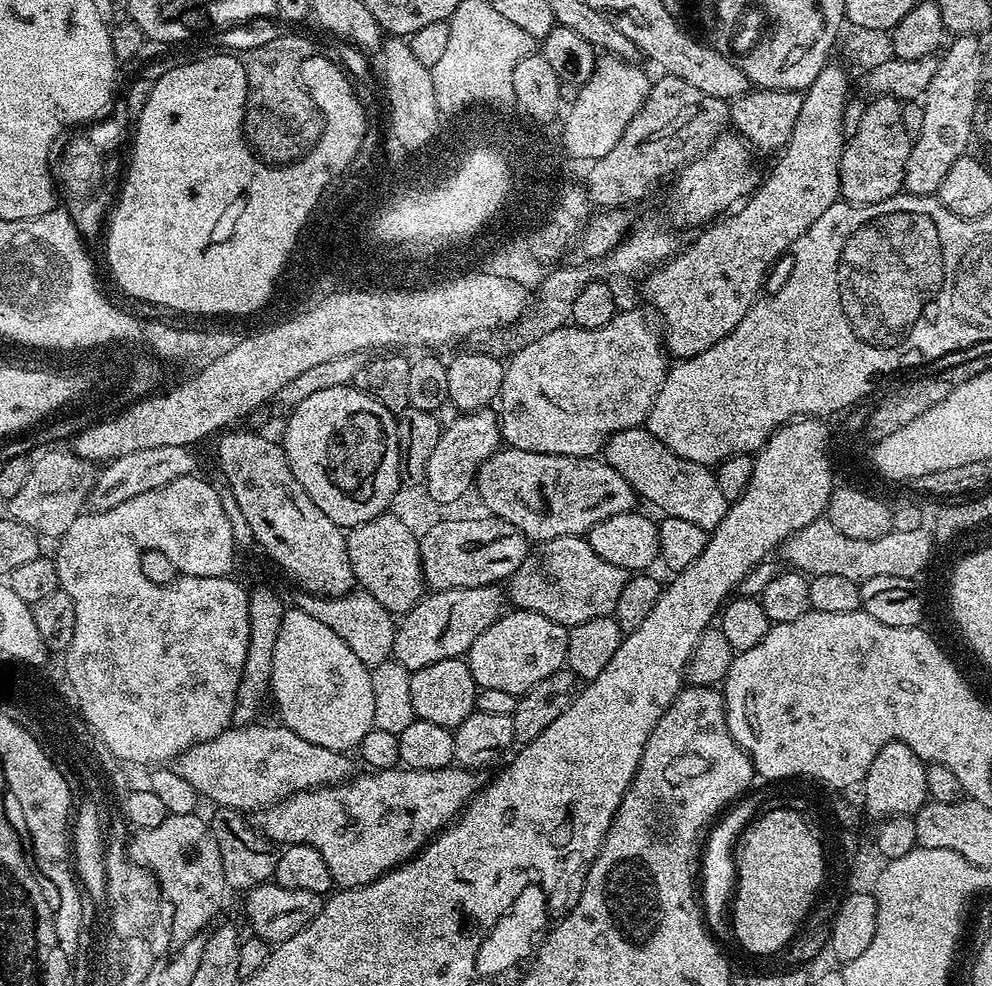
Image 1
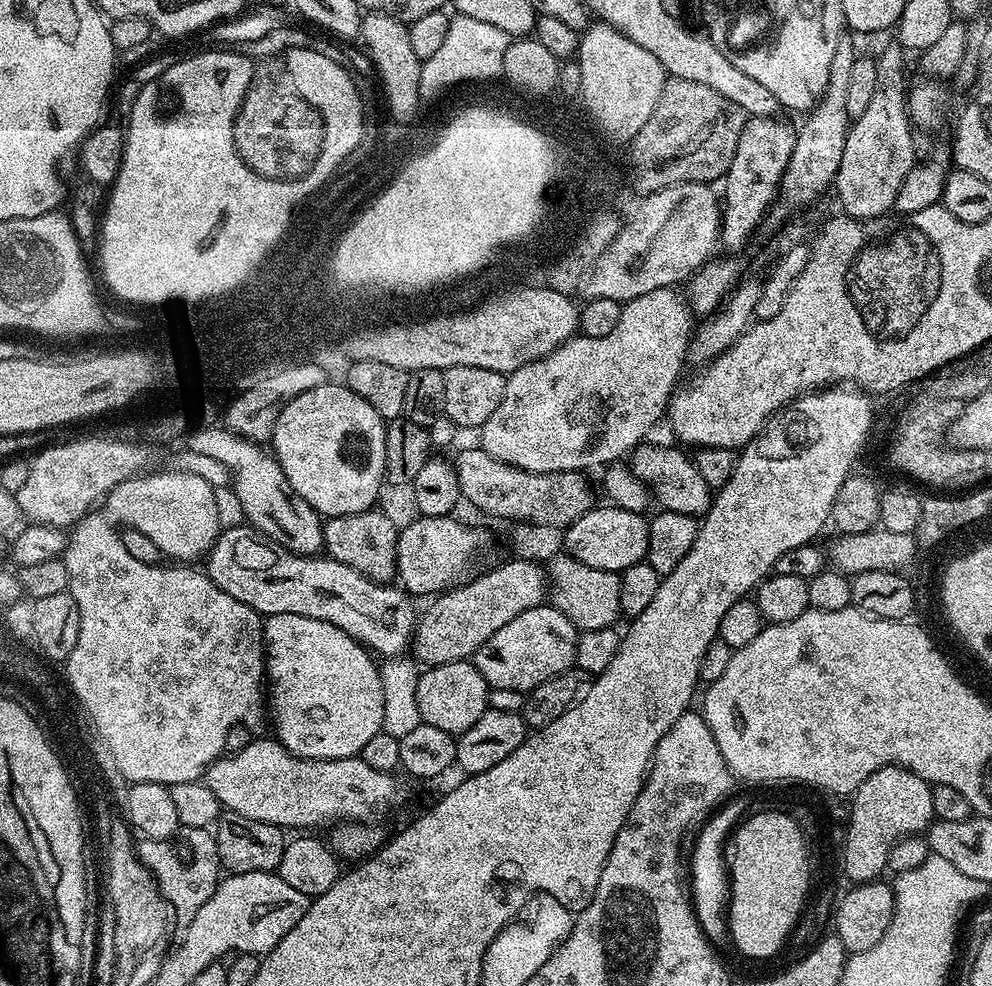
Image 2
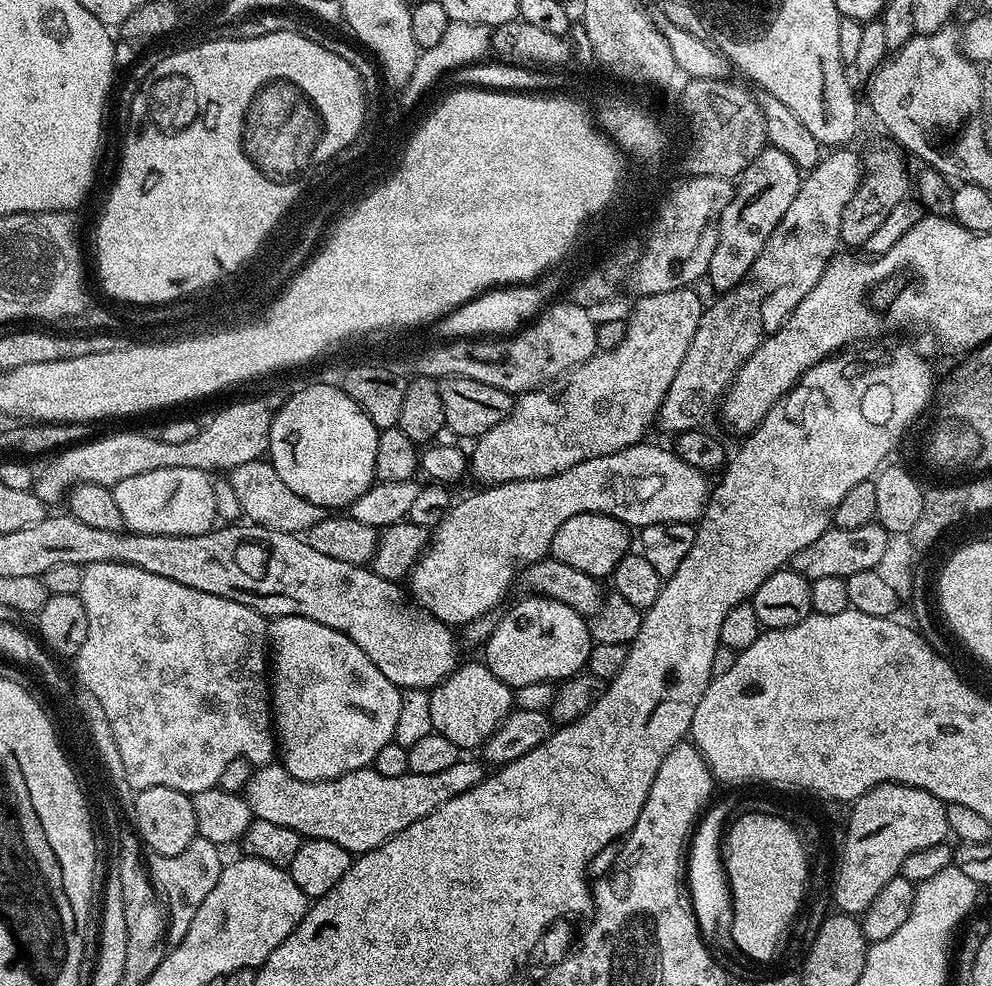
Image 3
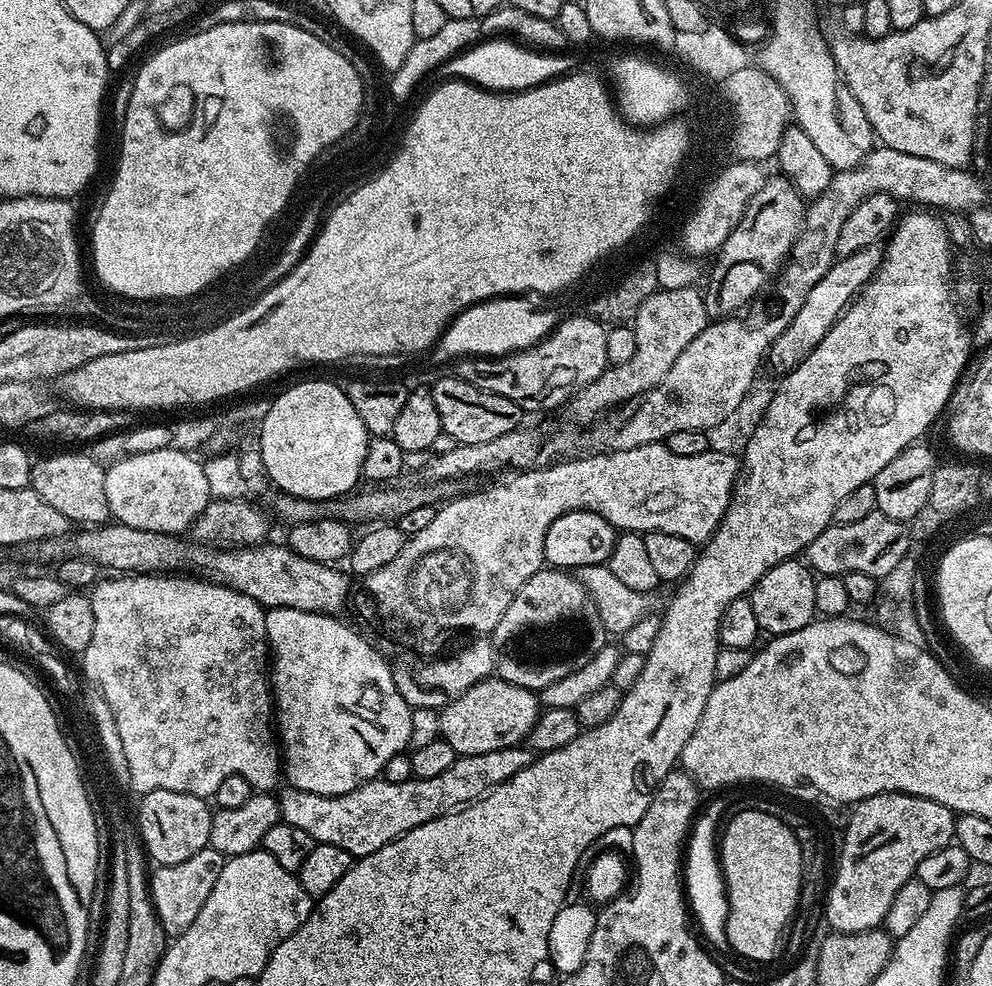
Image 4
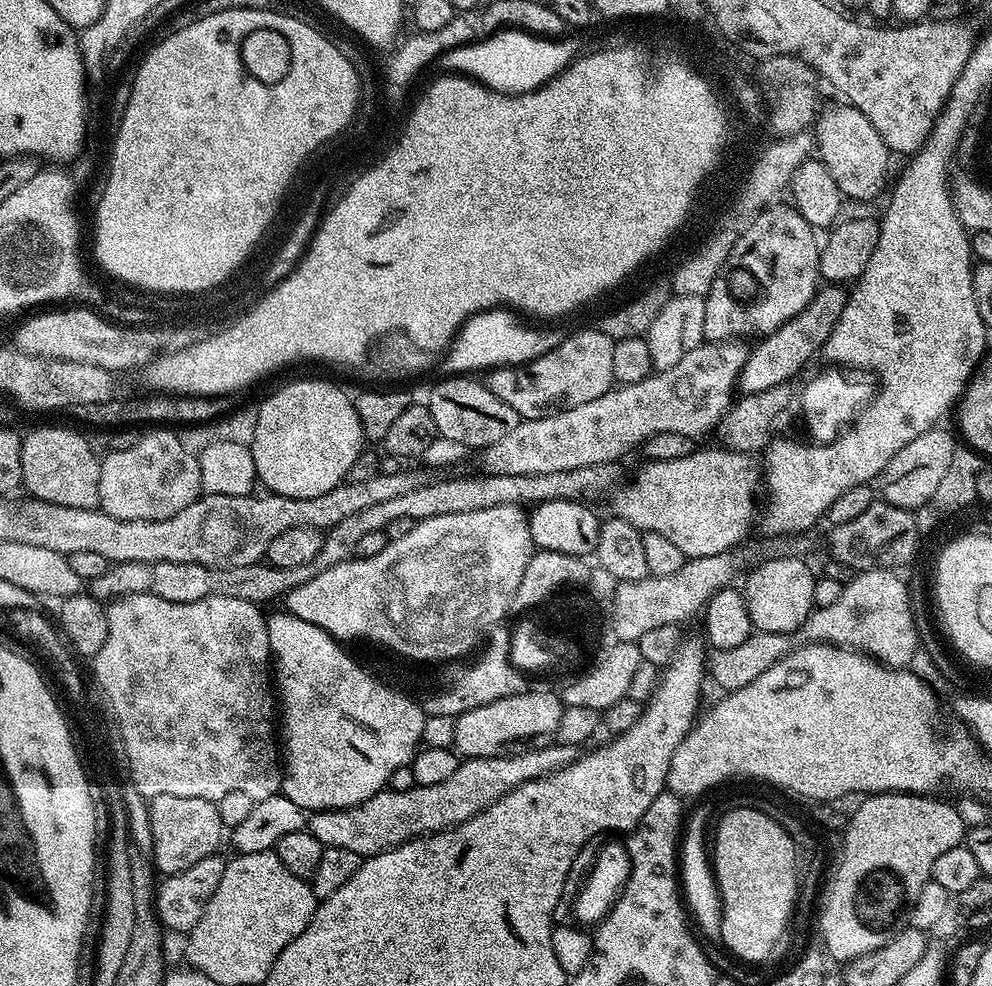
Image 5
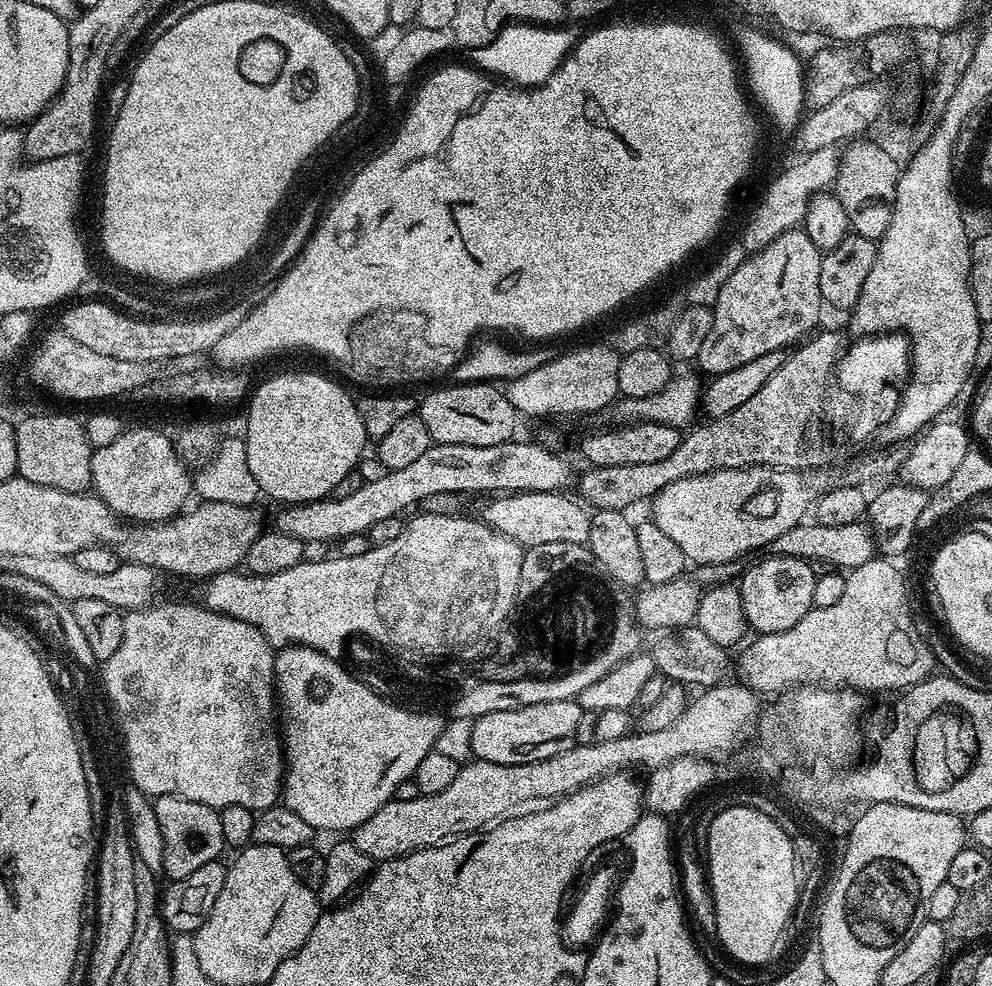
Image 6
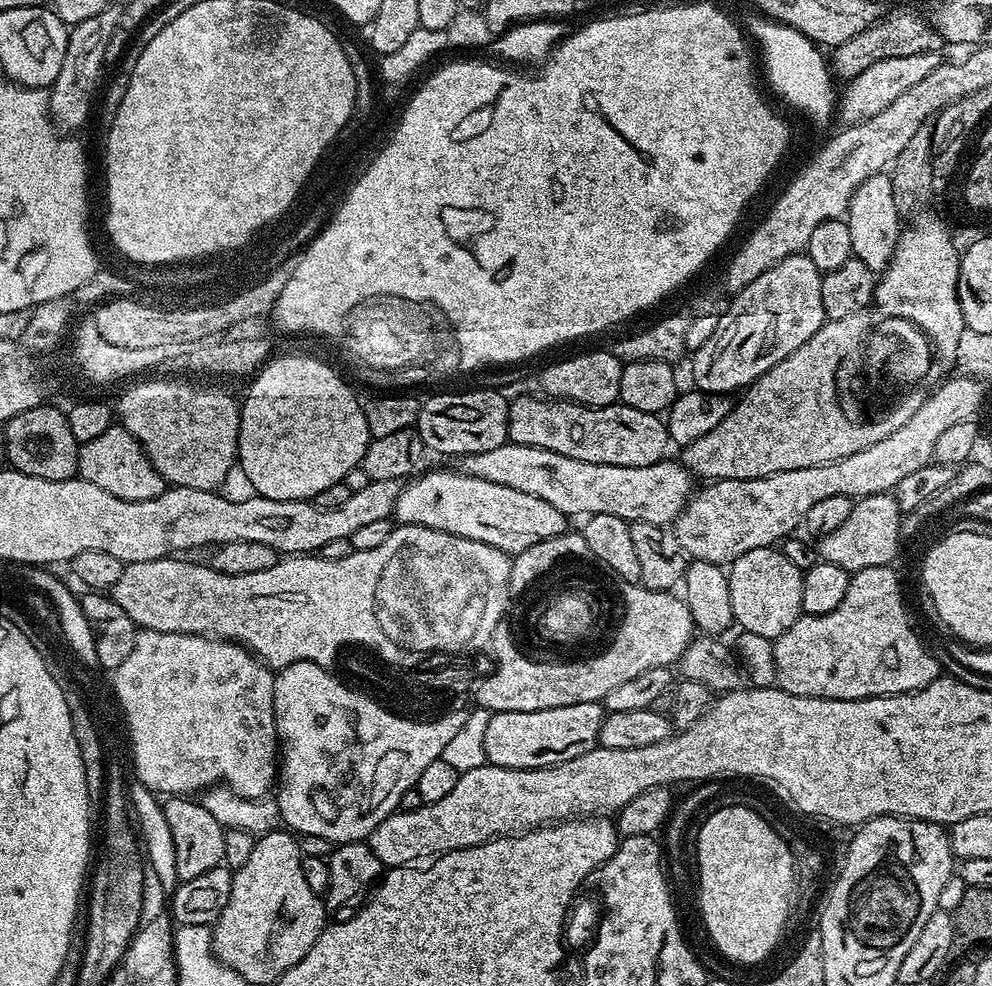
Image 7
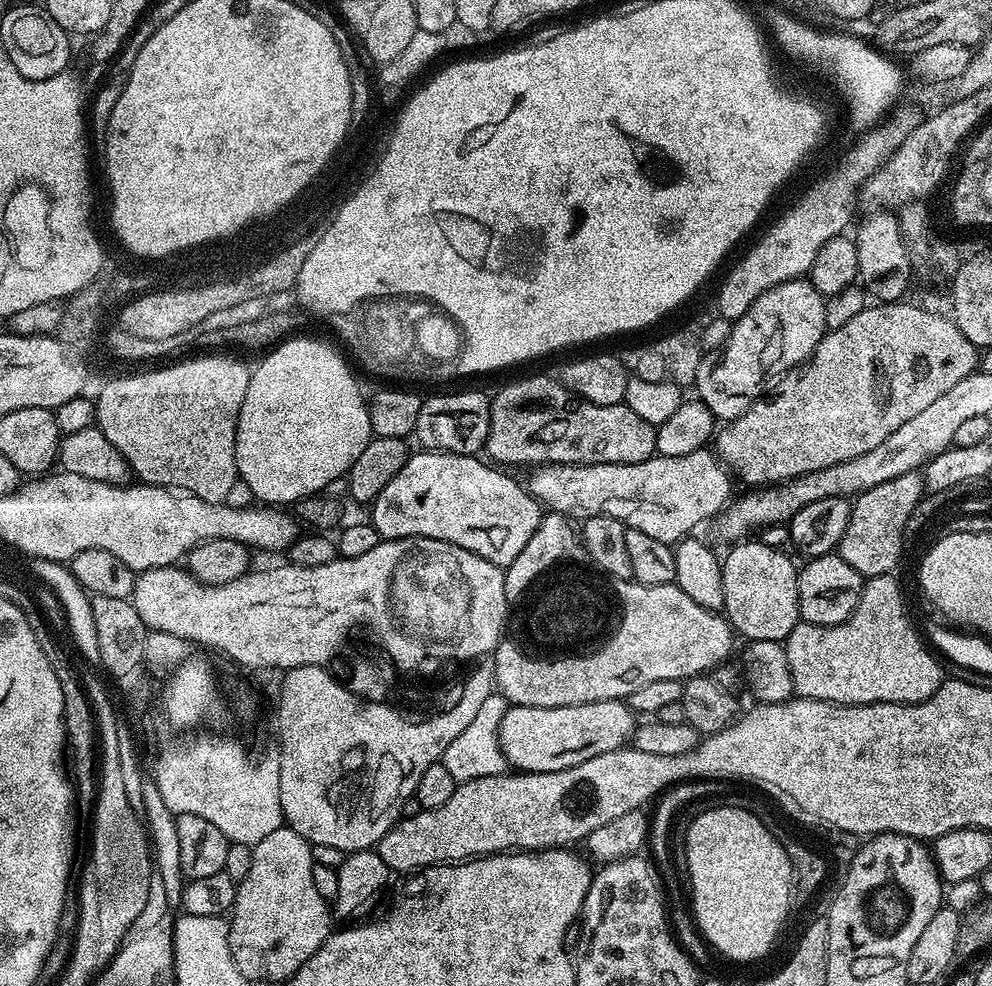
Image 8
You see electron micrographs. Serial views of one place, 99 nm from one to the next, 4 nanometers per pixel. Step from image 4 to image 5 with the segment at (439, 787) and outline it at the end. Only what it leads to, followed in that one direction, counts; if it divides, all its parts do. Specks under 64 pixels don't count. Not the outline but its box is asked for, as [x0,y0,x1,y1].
[306,742,577,858]

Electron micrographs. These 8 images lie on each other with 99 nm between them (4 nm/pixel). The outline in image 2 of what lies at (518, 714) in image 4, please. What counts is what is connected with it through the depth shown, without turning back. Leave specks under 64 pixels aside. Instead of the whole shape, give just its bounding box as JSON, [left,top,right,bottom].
[418,660,489,734]

